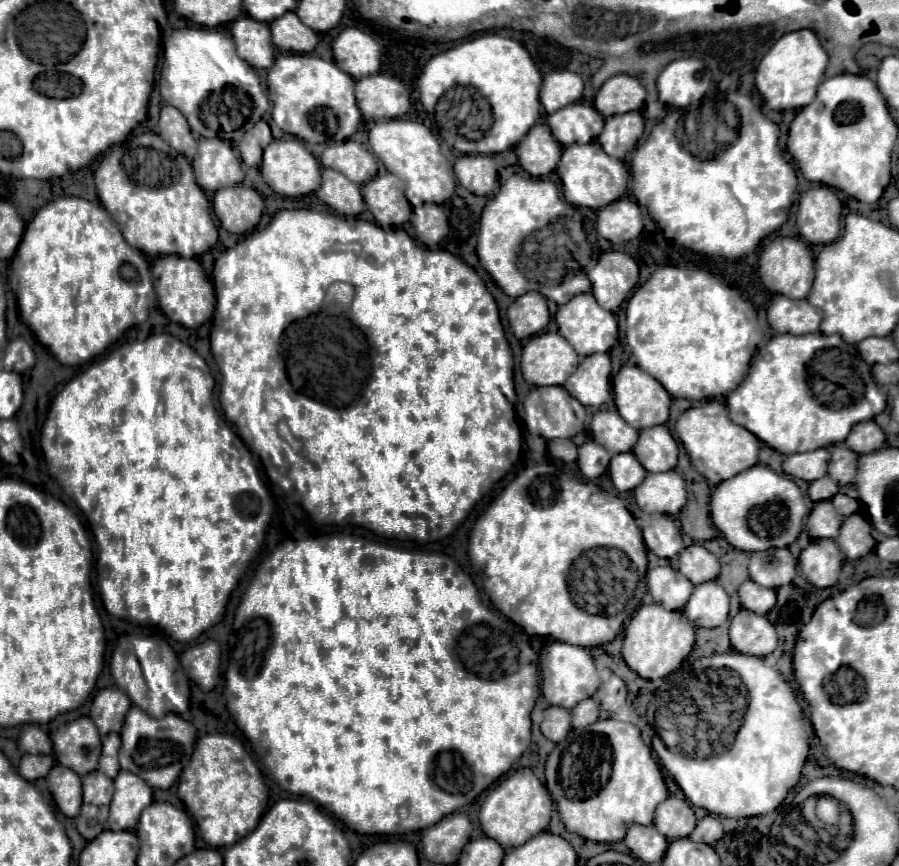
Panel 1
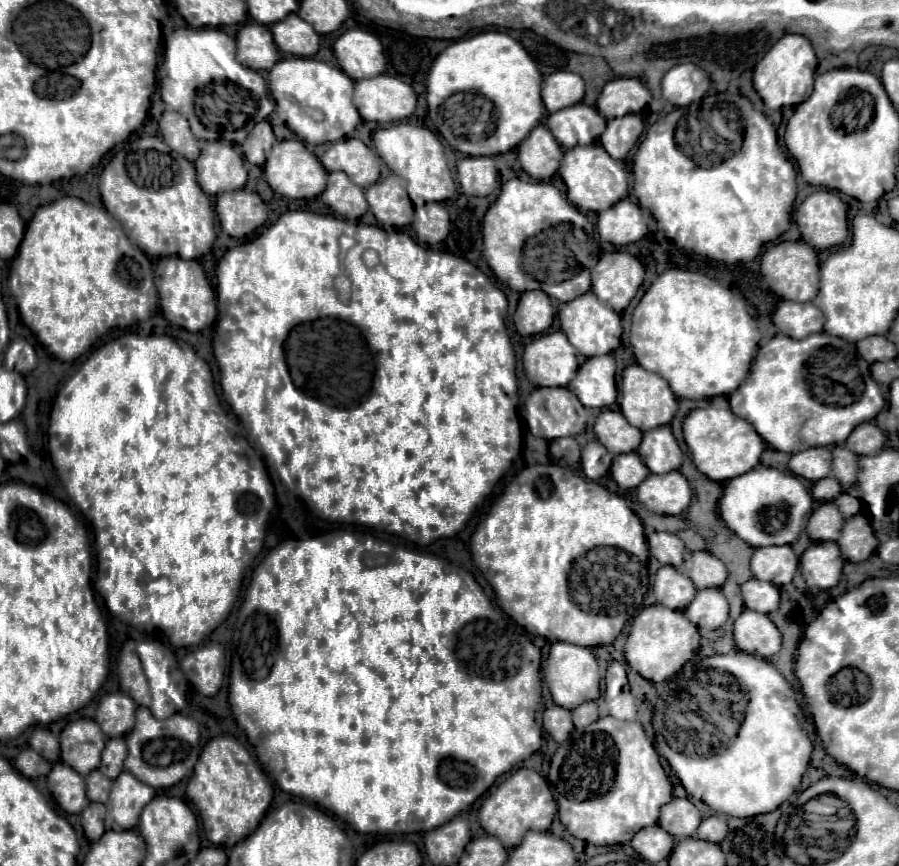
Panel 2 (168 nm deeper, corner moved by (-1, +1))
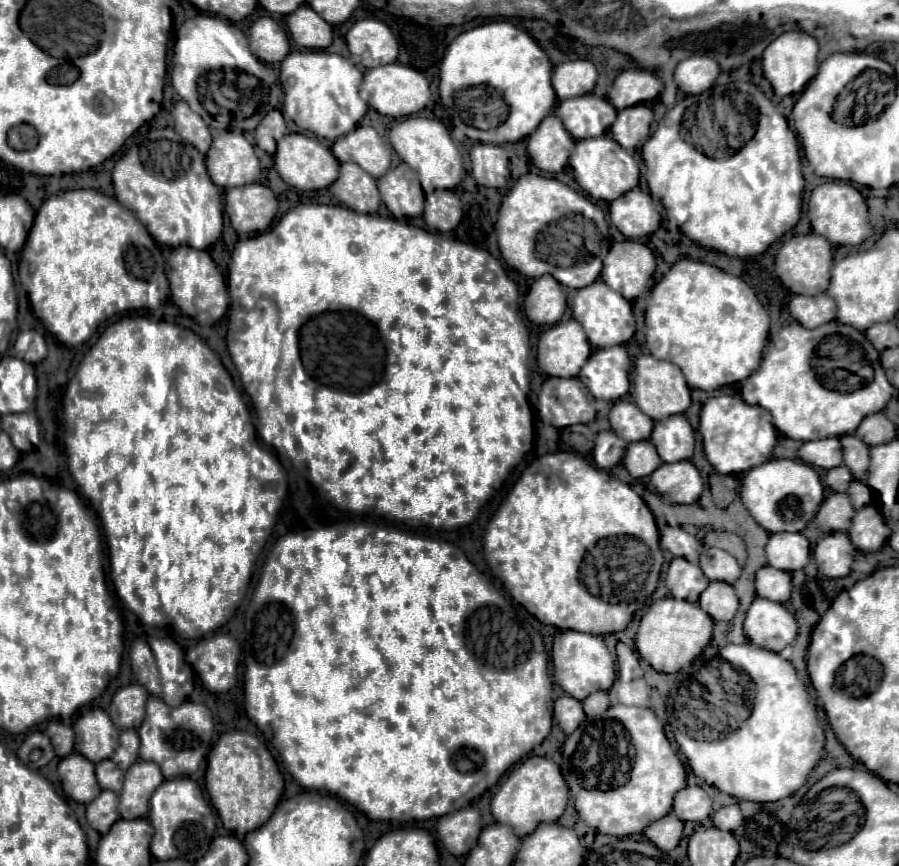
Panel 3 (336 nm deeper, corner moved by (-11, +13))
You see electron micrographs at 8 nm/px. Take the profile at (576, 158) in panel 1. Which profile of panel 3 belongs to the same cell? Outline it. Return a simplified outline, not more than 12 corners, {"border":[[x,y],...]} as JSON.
{"border":[[614,139],[576,141],[570,165],[592,197],[638,185],[638,165]]}

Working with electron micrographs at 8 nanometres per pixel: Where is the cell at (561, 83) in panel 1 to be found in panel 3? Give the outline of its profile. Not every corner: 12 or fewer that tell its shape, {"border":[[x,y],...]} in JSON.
{"border":[[586,59],[556,65],[558,99],[586,95],[596,85],[596,67]]}

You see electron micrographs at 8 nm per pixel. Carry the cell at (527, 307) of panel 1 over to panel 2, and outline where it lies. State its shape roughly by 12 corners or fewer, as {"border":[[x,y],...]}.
{"border":[[544,291],[522,293],[514,313],[520,335],[548,331],[554,309]]}

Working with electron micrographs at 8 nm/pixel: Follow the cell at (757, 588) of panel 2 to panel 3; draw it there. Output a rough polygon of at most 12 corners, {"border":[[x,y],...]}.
{"border":[[764,565],[756,571],[758,597],[786,603],[790,573]]}

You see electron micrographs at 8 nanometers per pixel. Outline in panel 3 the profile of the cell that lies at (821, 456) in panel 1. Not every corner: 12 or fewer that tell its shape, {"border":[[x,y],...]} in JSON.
{"border":[[838,437],[808,441],[798,457],[814,467],[844,463]]}

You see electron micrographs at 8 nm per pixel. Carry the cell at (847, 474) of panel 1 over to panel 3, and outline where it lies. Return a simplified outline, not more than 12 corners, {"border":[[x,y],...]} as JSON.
{"border":[[842,435],[844,465],[866,481],[870,447],[856,435]]}

